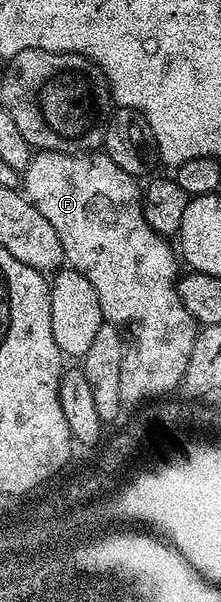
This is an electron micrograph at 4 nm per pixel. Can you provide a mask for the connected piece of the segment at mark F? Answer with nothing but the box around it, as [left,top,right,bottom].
[23,151,199,405]

